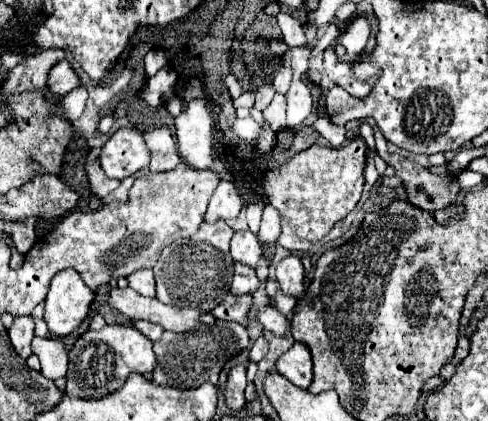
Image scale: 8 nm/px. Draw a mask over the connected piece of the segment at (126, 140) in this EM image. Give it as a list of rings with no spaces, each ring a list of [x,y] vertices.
[[[119,128],[99,156],[101,168],[109,178],[123,180],[149,166],[149,150],[145,148],[143,134],[137,128]]]

